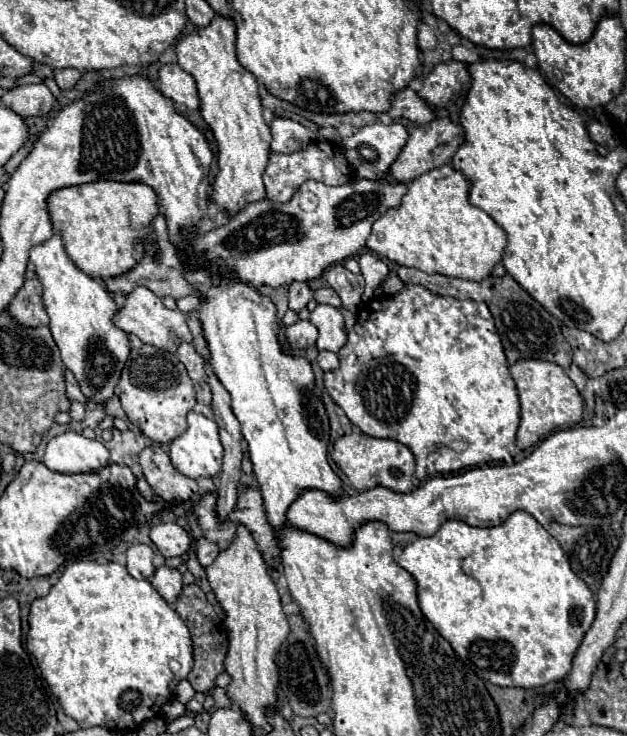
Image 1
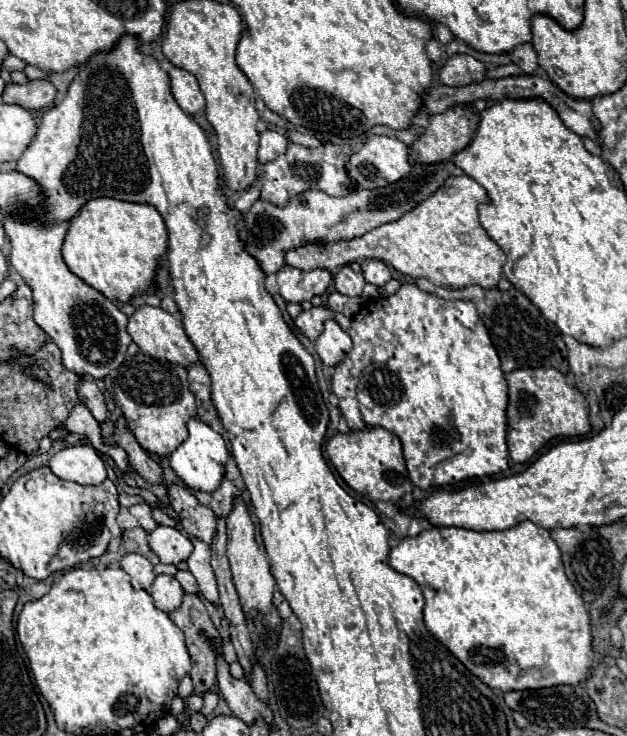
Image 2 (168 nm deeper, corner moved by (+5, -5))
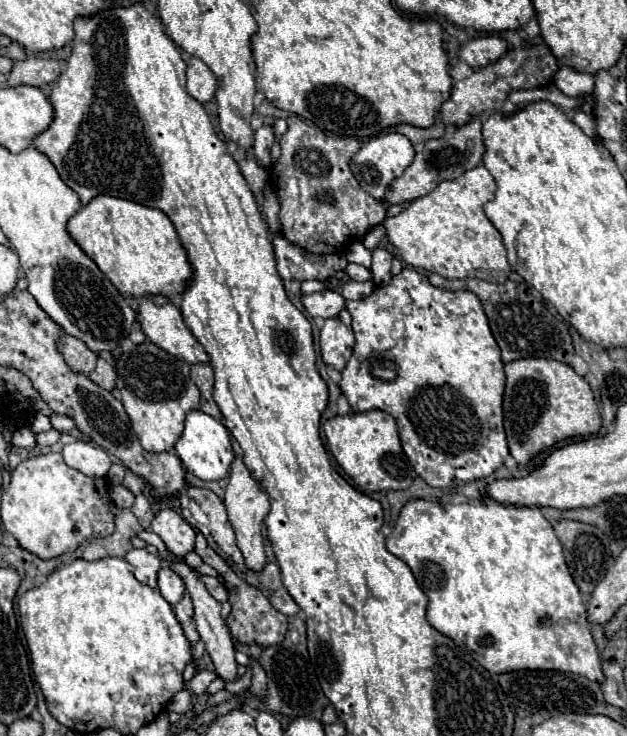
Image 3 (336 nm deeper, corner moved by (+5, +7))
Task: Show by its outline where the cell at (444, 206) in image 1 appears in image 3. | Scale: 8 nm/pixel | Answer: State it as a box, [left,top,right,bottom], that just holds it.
[386,166,510,284]

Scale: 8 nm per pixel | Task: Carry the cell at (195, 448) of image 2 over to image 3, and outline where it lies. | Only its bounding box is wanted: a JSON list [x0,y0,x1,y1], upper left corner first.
[174,410,234,480]

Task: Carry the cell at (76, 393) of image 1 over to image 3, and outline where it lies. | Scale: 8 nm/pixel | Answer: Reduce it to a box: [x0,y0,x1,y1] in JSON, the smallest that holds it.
[88,358,116,390]

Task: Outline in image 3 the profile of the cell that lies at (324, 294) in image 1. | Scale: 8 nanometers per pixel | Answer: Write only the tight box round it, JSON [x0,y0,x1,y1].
[340,280,376,300]

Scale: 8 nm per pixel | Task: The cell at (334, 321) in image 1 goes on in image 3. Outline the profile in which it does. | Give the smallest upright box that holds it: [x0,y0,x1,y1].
[320,318,354,370]

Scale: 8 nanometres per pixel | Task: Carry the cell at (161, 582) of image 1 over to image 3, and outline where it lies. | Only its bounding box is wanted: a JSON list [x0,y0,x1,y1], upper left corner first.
[158,566,186,606]

